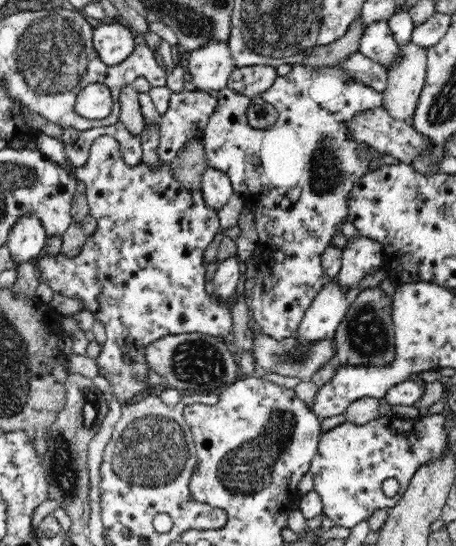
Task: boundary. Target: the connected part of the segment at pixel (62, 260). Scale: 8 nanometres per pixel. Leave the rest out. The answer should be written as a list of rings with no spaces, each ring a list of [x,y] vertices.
[[[41,132],[34,138],[34,143],[38,152],[42,153],[43,156],[46,156],[56,164],[61,165],[68,173],[68,177],[74,177],[77,181],[80,181],[80,183],[84,183],[86,186],[84,191],[87,201],[86,204],[89,206],[89,213],[97,223],[97,228],[92,235],[87,236],[78,255],[69,257],[61,253],[60,255],[45,255],[44,257],[36,259],[34,261],[34,267],[38,272],[38,281],[40,285],[42,283],[48,285],[53,293],[63,295],[64,297],[70,297],[70,299],[76,299],[76,301],[78,301],[79,310],[90,311],[94,319],[104,325],[106,342],[100,350],[100,353],[95,357],[95,364],[96,367],[98,367],[97,375],[103,377],[109,383],[109,391],[114,394],[115,399],[122,403],[122,405],[130,404],[132,401],[151,392],[155,376],[146,361],[146,349],[148,349],[148,345],[150,345],[152,341],[162,339],[162,337],[166,337],[166,335],[178,335],[181,333],[205,333],[206,335],[218,337],[225,341],[230,333],[233,333],[232,327],[234,327],[234,321],[232,320],[230,307],[224,304],[225,301],[221,301],[213,294],[208,294],[208,291],[204,288],[204,285],[206,285],[207,264],[204,261],[204,251],[206,251],[206,247],[208,247],[212,239],[214,239],[214,235],[222,228],[218,210],[206,203],[200,189],[189,190],[182,182],[178,181],[178,179],[174,177],[174,174],[172,174],[170,164],[162,162],[162,160],[160,160],[156,166],[149,165],[143,160],[140,160],[134,165],[126,164],[122,159],[118,140],[114,139],[112,136],[97,137],[90,146],[87,160],[81,166],[75,166],[68,160],[69,157],[66,155],[61,137],[47,136]]]

